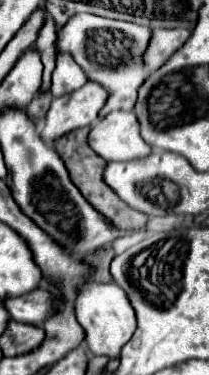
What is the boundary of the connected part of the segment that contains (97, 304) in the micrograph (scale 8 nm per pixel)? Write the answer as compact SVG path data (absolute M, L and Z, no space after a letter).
M83 283L77 291L75 299L75 313L77 321L85 329L85 341L83 345L93 353L93 355L105 355L109 359L119 359L121 347L131 339L135 333L137 321L135 321L135 311L125 297L125 291L117 287L117 283Z

